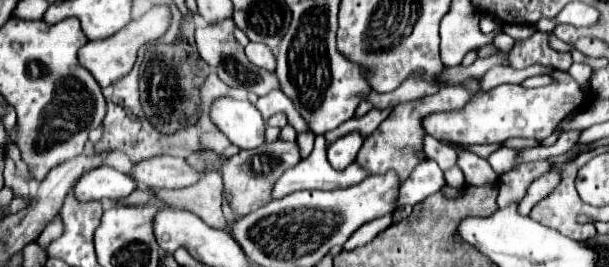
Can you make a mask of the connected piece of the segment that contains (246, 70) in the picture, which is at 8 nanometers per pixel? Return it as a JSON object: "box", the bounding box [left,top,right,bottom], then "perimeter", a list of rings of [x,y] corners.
{"box":[195,19,281,97],"perimeter":[[[227,19],[225,23],[215,23],[215,25],[207,25],[207,27],[199,27],[195,31],[195,39],[197,39],[197,47],[199,47],[199,55],[203,61],[207,61],[207,65],[215,67],[219,79],[229,85],[229,87],[245,87],[247,91],[263,97],[267,93],[271,93],[273,89],[281,89],[275,71],[265,71],[261,67],[255,67],[253,63],[249,63],[243,47],[237,43],[237,39],[233,37],[233,21]]]}

